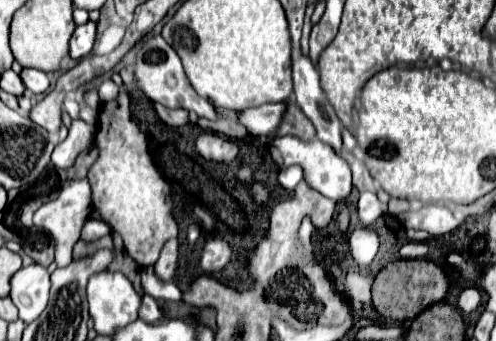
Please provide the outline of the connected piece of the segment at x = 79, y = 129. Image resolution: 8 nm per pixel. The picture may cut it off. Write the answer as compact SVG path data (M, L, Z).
M72 121L68 137L56 145L52 153L52 163L60 169L72 167L74 159L88 149L88 145L94 141L94 125L88 125L84 121Z

